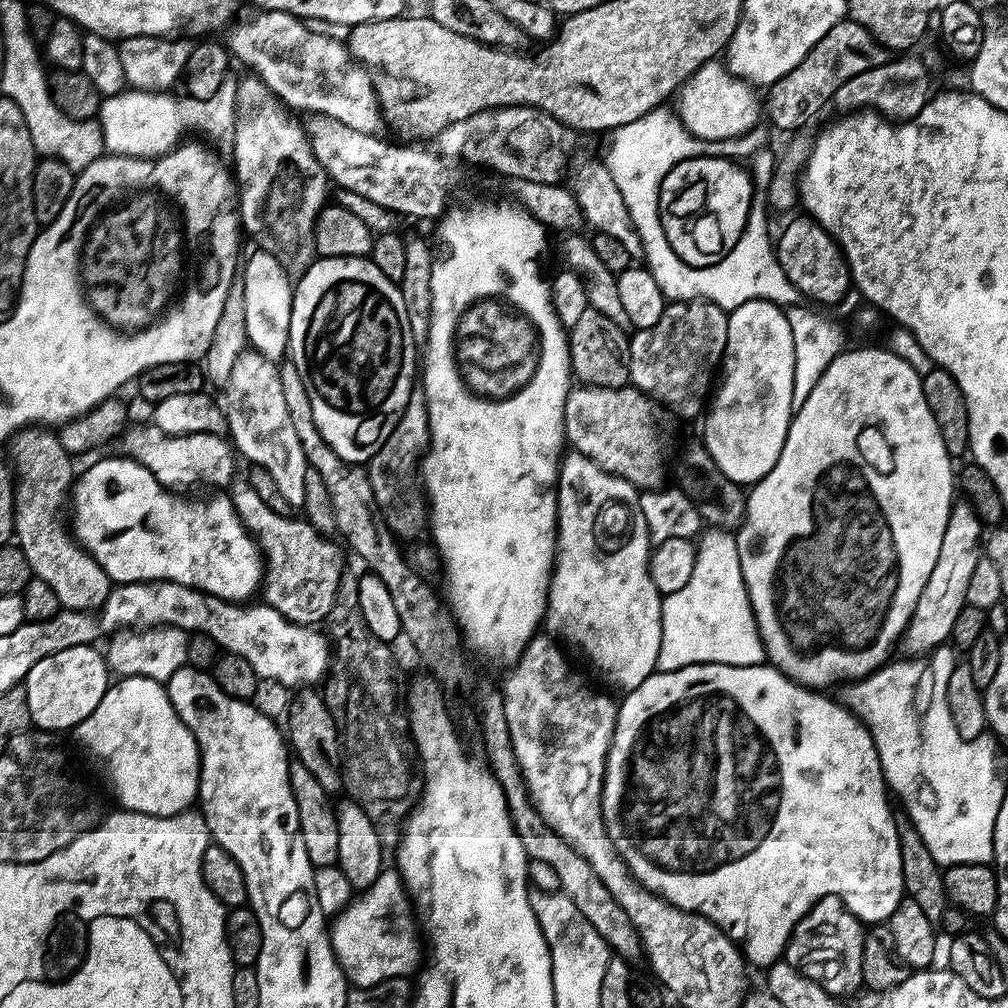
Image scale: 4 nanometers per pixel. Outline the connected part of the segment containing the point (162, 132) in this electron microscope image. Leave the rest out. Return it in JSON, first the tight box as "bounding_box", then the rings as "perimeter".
{"bounding_box":[98,74,239,159],"perimeter":[[[229,74],[223,79],[217,93],[206,99],[196,99],[187,94],[178,98],[170,92],[148,92],[133,88],[126,88],[114,96],[103,97],[98,123],[103,130],[105,149],[111,155],[156,159],[179,143],[183,131],[198,128],[216,140],[221,155],[230,156],[236,137],[238,86],[239,77]]]}

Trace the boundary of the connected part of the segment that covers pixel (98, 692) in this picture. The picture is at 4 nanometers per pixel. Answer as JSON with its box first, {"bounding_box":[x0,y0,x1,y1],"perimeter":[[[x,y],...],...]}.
{"bounding_box":[22,644,110,733],"perimeter":[[[92,644],[72,646],[59,650],[35,662],[22,681],[26,690],[26,702],[30,702],[30,714],[37,729],[59,733],[59,728],[75,729],[90,714],[94,706],[102,702],[110,686],[110,669],[105,653]]]}

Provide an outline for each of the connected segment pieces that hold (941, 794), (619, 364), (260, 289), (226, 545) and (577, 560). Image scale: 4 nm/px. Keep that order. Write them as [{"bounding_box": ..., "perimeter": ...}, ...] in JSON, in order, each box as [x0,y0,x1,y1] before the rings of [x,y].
[{"bounding_box":[842,646,1006,866],"perimeter":[[[941,646],[933,648],[927,659],[920,658],[915,662],[904,662],[908,664],[889,662],[883,668],[872,673],[871,676],[857,680],[851,686],[845,687],[848,689],[845,690],[844,696],[842,695],[842,703],[845,708],[850,709],[853,716],[857,716],[867,726],[868,733],[872,735],[872,741],[878,750],[878,758],[884,771],[885,785],[893,793],[896,791],[904,799],[903,811],[907,812],[909,818],[912,819],[912,825],[916,827],[918,834],[922,834],[922,842],[926,842],[926,850],[930,850],[930,854],[936,859],[936,863],[941,866],[950,864],[991,865],[993,863],[992,851],[994,850],[994,822],[998,818],[1002,798],[1006,795],[1004,780],[996,773],[996,744],[998,745],[998,740],[991,734],[985,734],[973,740],[964,740],[962,734],[958,734],[958,730],[954,730],[954,718],[950,718],[950,706],[946,702],[946,682],[950,682],[950,674],[954,667],[951,651],[953,652],[951,647]]]},{"bounding_box":[568,306,629,388],"perimeter":[[[585,306],[578,314],[578,318],[572,321],[568,332],[568,349],[572,358],[572,375],[581,385],[589,388],[622,388],[629,383],[628,378],[628,341],[629,337],[624,336],[625,329],[615,324],[606,314],[598,309]]]},{"bounding_box":[242,250,294,362],"perimeter":[[[256,250],[256,253],[247,260],[248,257],[242,264],[242,283],[248,344],[251,351],[279,362],[285,359],[288,351],[294,284],[290,279],[290,273],[281,266],[278,258],[274,258],[274,254]]]},{"bounding_box":[70,455,264,602],"perimeter":[[[123,455],[92,464],[72,485],[70,528],[80,547],[85,548],[106,570],[113,582],[132,584],[168,581],[195,588],[220,600],[248,602],[257,595],[264,578],[262,553],[244,526],[231,495],[216,496],[209,504],[183,504],[156,480],[146,466]]]},{"bounding_box":[544,450,662,694],"perimeter":[[[572,450],[569,453],[569,456],[567,453],[561,459],[560,470],[556,477],[556,559],[552,566],[552,580],[548,583],[548,608],[544,611],[544,624],[549,633],[555,634],[565,645],[568,643],[609,684],[607,687],[613,693],[627,694],[642,686],[642,682],[646,682],[646,678],[657,671],[656,659],[662,642],[662,610],[660,609],[662,597],[660,591],[654,586],[654,578],[650,578],[648,569],[650,541],[646,518],[642,518],[640,509],[640,492],[630,482],[602,470],[593,460],[586,458],[580,452]]]}]

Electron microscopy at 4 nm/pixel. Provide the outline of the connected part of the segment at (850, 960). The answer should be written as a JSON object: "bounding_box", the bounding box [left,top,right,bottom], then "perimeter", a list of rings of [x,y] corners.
{"bounding_box":[786,896,865,998],"perimeter":[[[823,896],[813,908],[798,922],[792,931],[786,949],[787,963],[796,967],[803,976],[818,982],[829,994],[837,998],[844,998],[847,992],[861,991],[864,984],[862,974],[862,952],[864,950],[865,925],[844,905],[840,896]]]}

